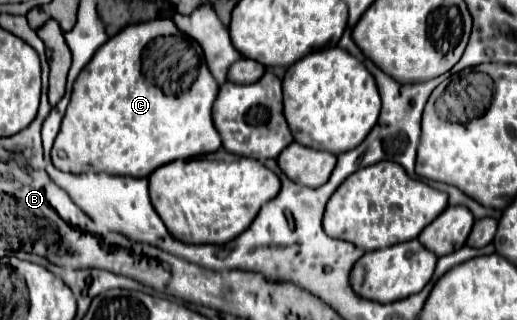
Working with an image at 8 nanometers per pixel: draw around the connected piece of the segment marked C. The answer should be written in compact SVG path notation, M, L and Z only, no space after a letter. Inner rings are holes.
M173 20L131 24L105 42L75 80L71 102L51 150L51 162L61 172L107 172L117 176L147 178L155 168L177 158L195 158L221 148L221 138L211 120L211 106L219 86L209 74L201 46L181 34Z

